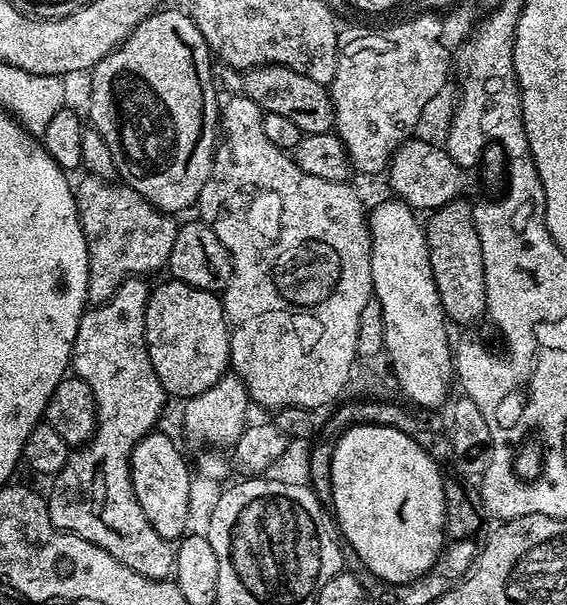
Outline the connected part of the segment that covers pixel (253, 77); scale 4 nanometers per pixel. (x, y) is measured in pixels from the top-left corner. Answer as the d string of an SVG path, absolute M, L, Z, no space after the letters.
M255 66L245 71L244 92L262 111L292 120L303 134L329 134L334 130L334 101L323 83L312 80L305 72L287 66Z

